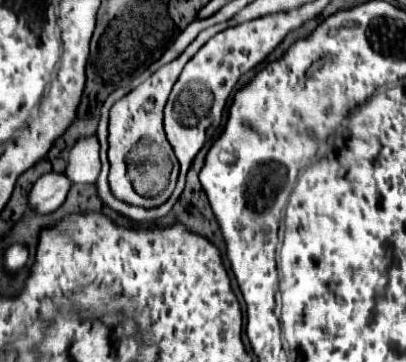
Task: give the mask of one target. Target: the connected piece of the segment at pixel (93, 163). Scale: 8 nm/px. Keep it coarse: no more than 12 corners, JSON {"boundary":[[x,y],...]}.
{"boundary":[[84,137],[64,171],[72,183],[94,183],[100,173],[98,139]]}

